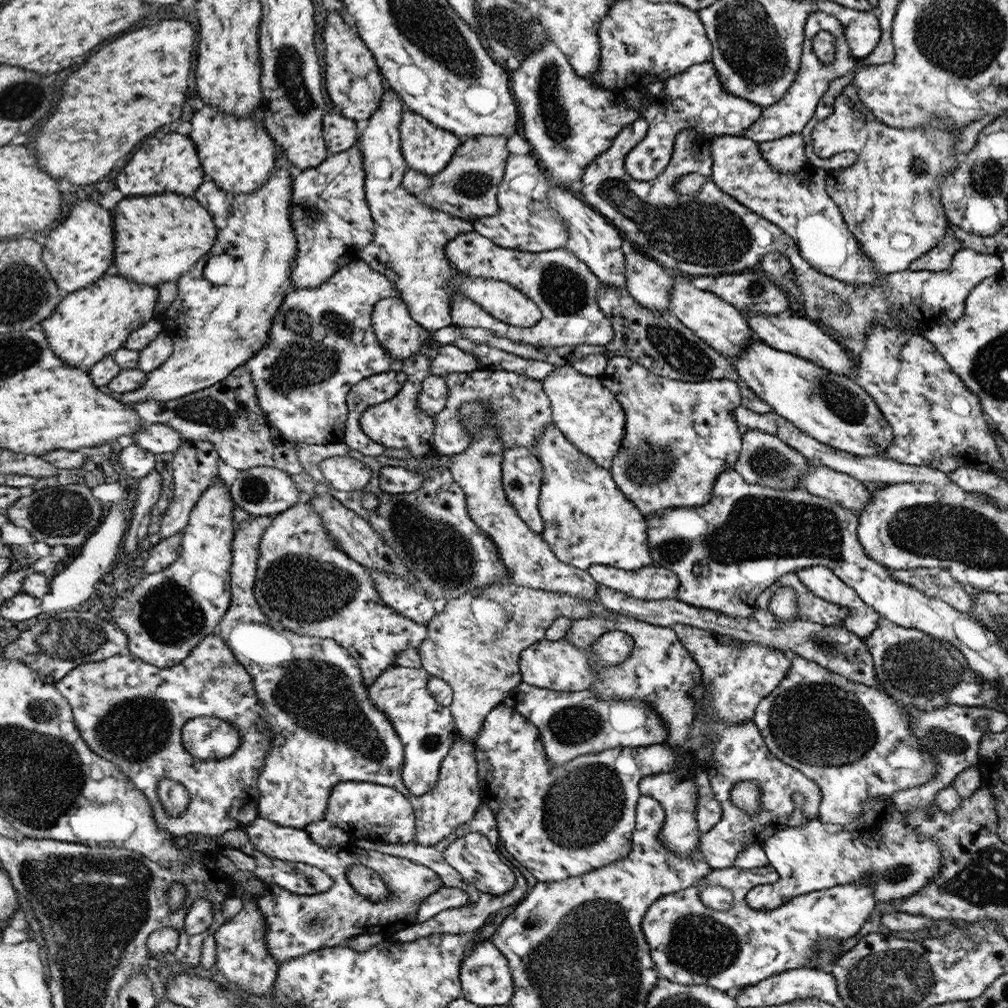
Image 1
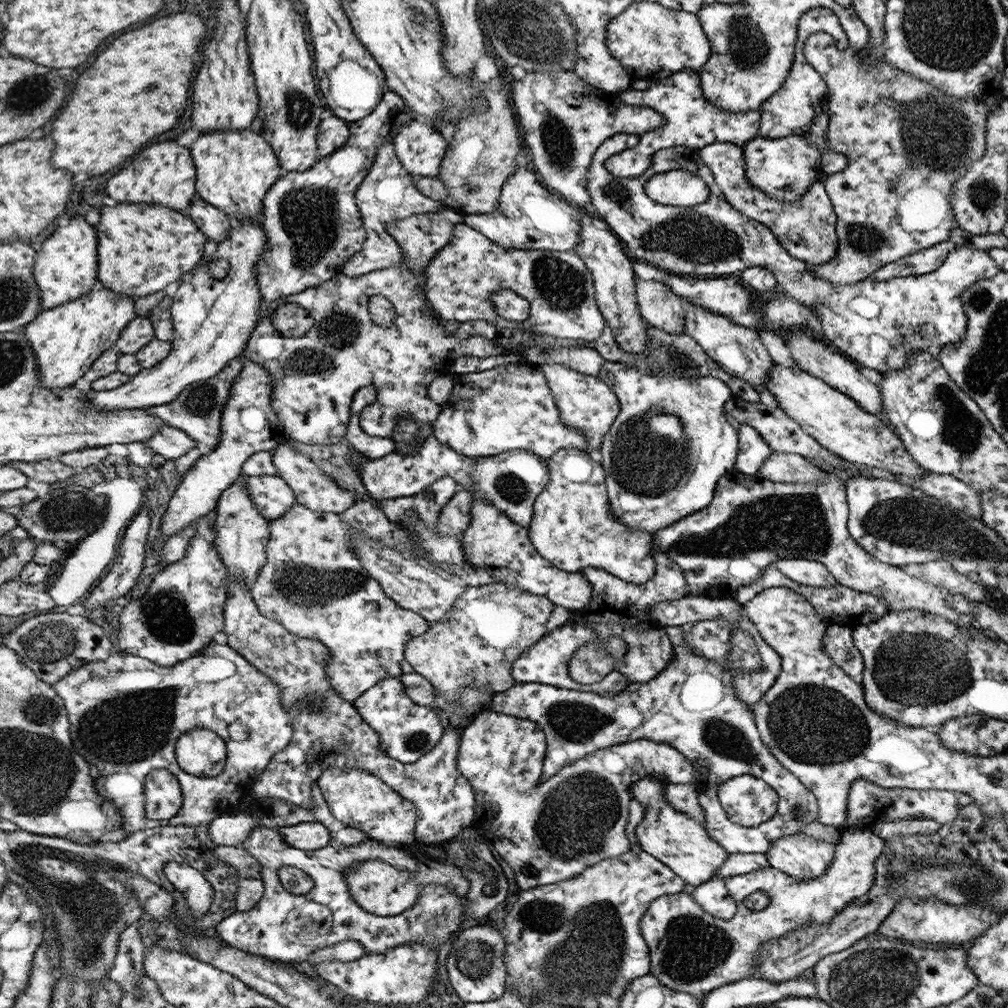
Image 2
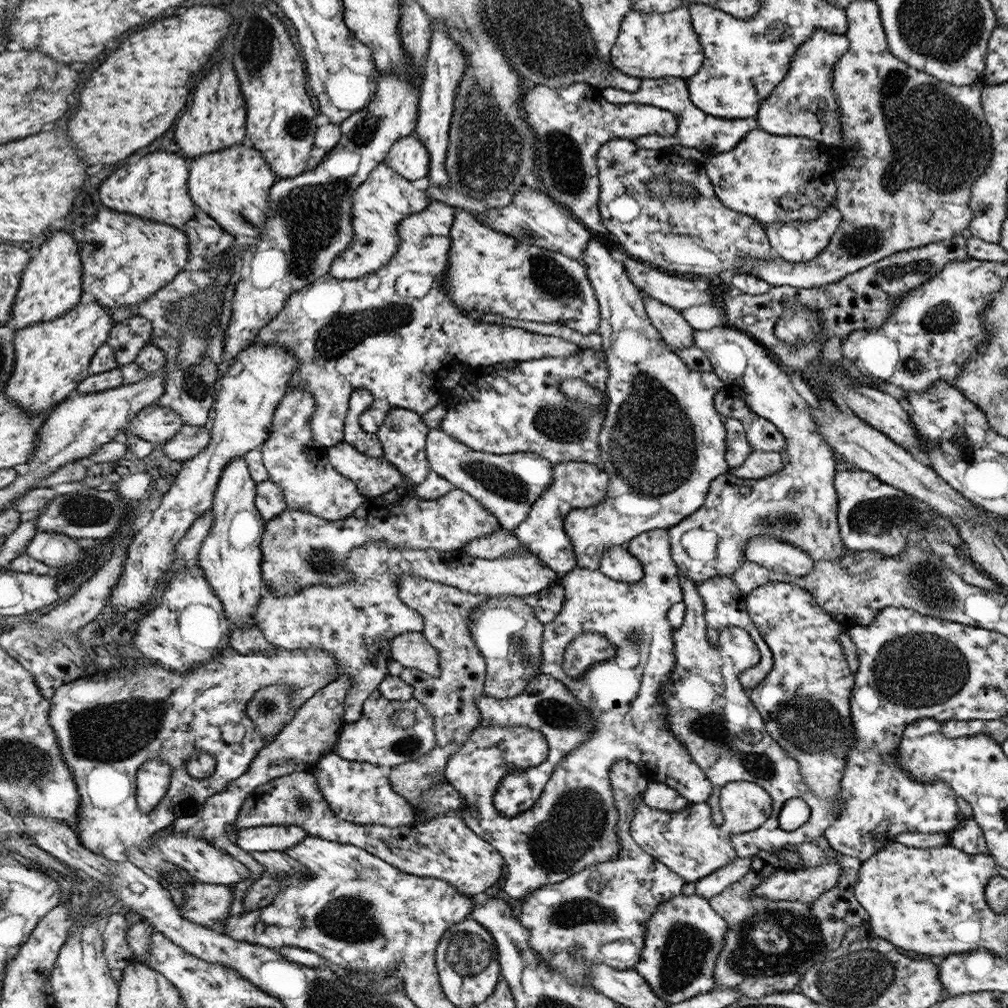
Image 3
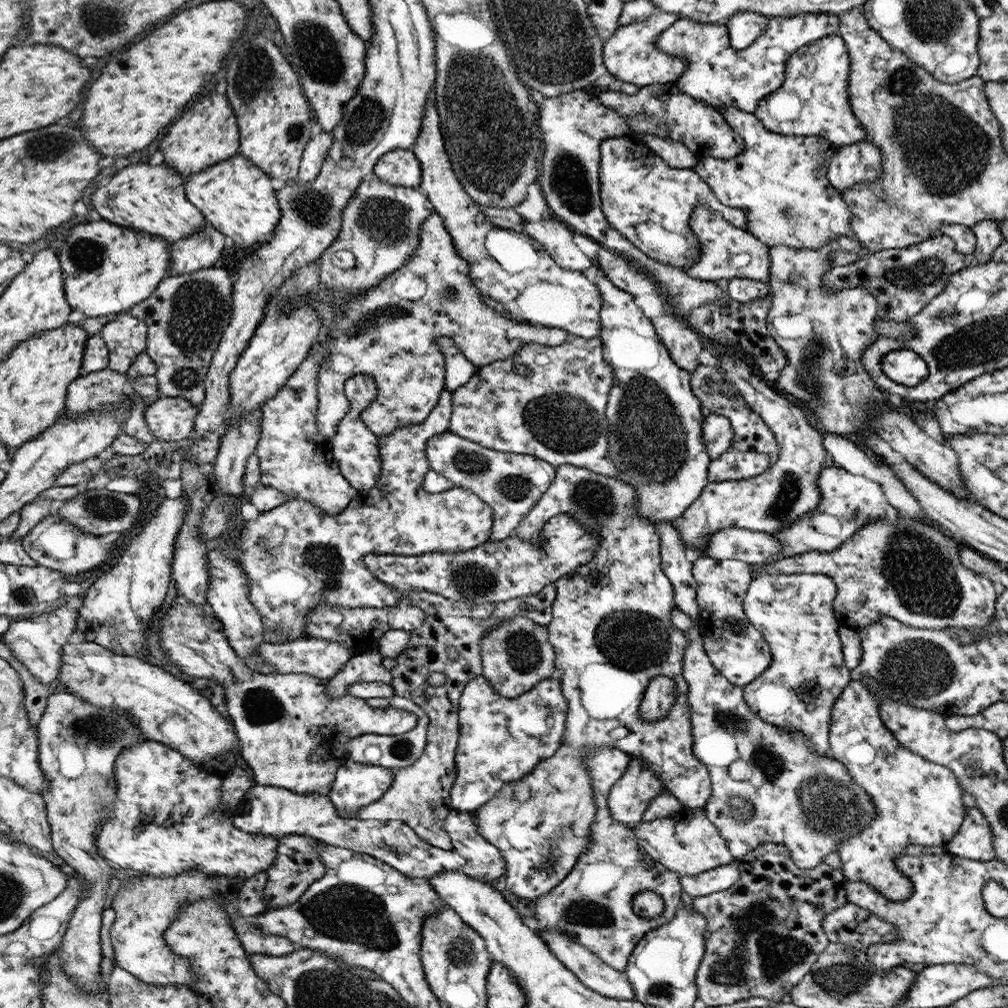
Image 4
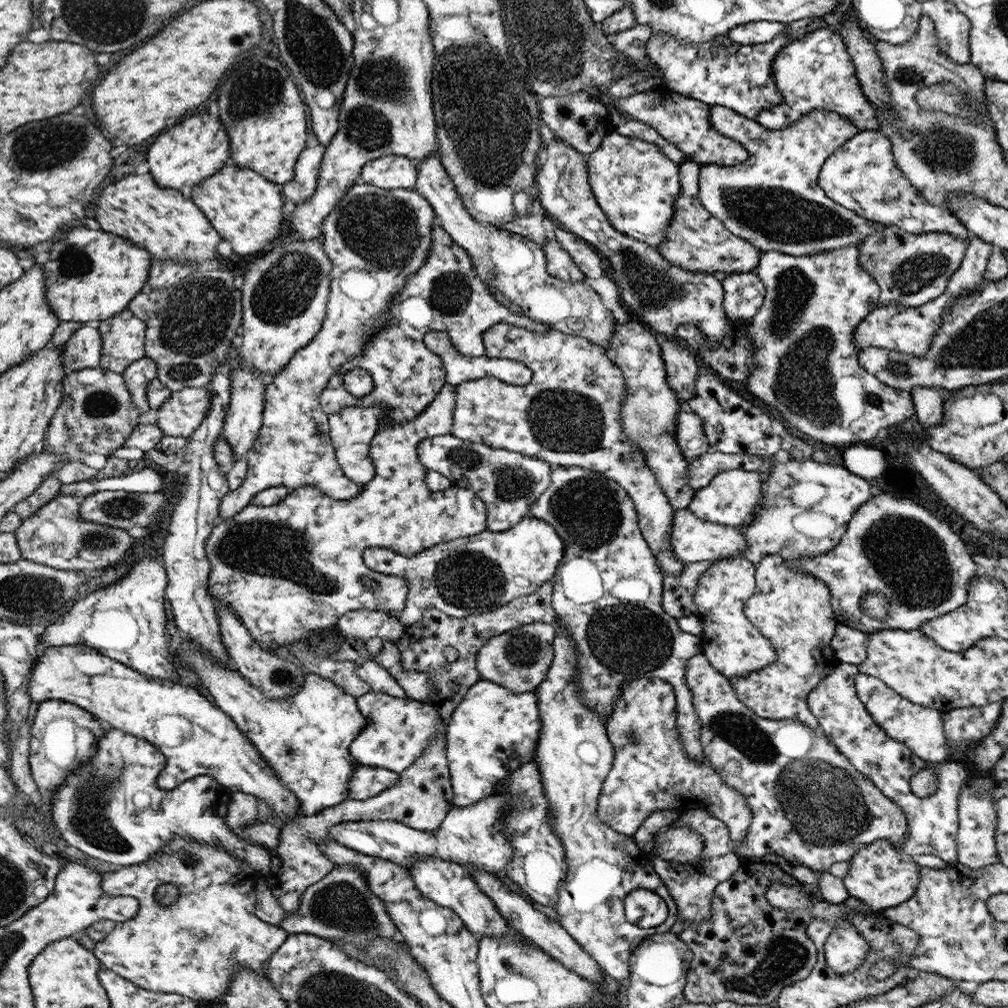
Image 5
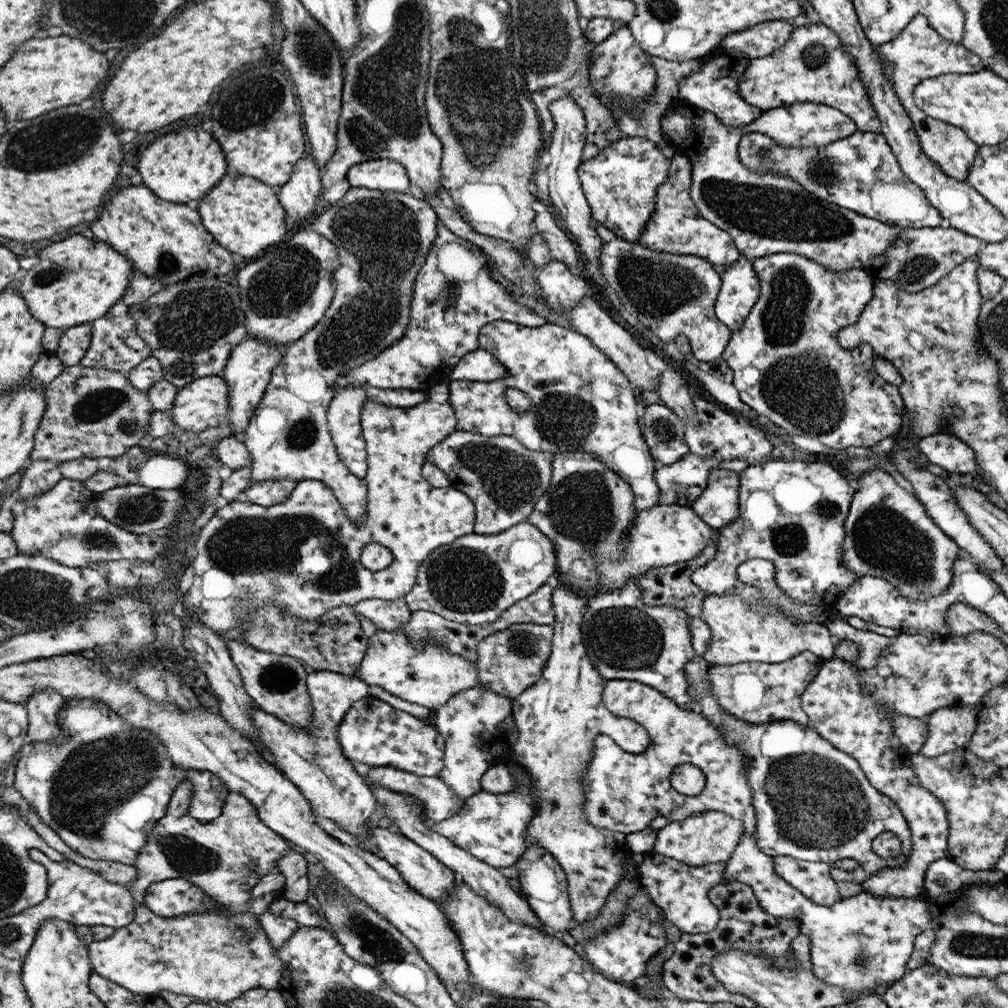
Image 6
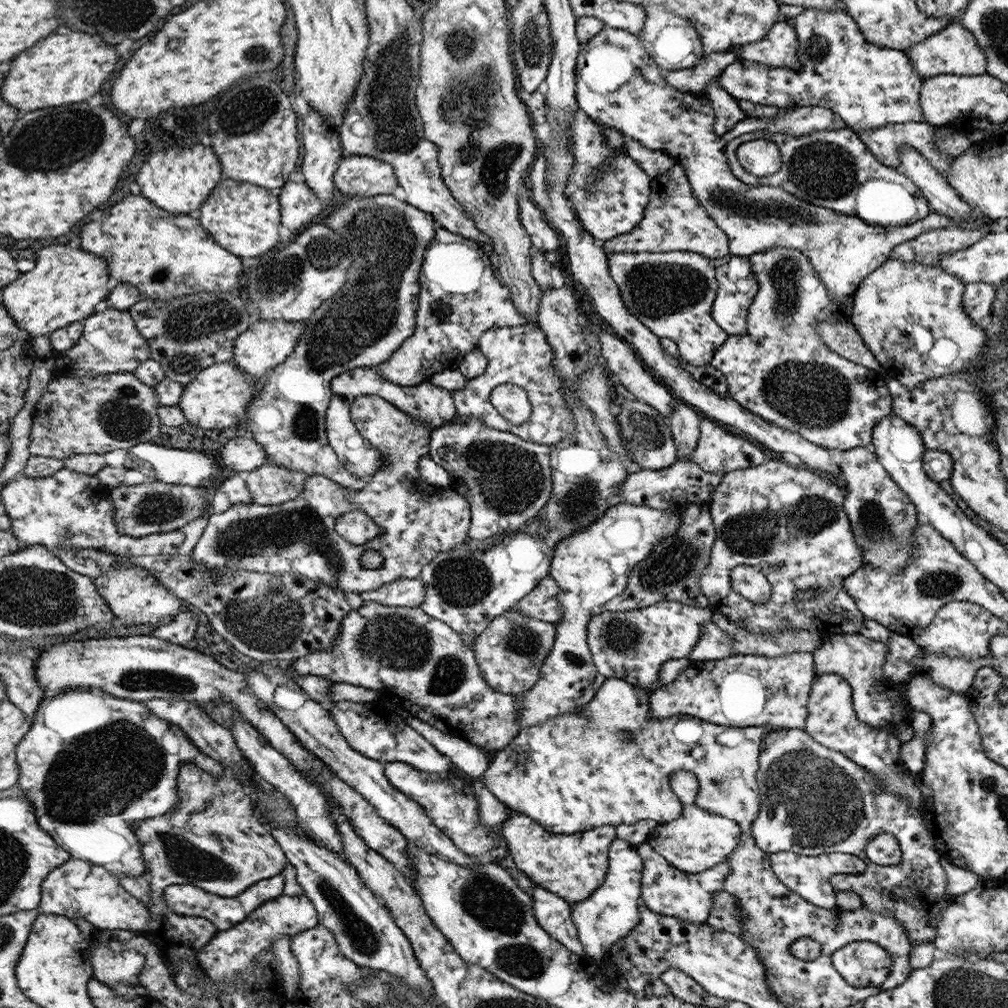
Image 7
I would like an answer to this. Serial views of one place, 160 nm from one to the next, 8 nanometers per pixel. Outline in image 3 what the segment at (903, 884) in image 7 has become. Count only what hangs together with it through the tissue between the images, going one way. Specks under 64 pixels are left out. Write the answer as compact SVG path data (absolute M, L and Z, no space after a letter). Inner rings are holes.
M681 576L684 598L681 600L685 604L685 620L681 627L673 631L675 667L669 676L669 682L661 690L661 702L669 708L669 728L673 730L674 736L682 741L688 751L693 755L700 767L705 771L705 776L713 784L713 792L704 804L711 810L711 817L717 827L722 824L722 812L718 806L718 794L724 784L730 782L746 781L758 784L772 797L772 812L766 822L758 828L758 834L739 833L731 836L733 847L737 851L737 856L750 857L758 854L761 850L776 850L786 845L801 845L804 843L814 843L818 836L825 836L825 830L841 817L843 813L843 796L840 790L835 796L833 807L824 799L817 797L813 789L805 784L801 774L800 764L781 747L777 740L768 734L765 727L764 718L757 707L753 704L749 691L739 679L739 674L748 667L755 665L760 658L760 651L752 637L746 633L744 628L738 626L727 626L720 633L718 649L708 642L708 621L705 619L705 601L702 600L701 593L696 582L690 580L688 576ZM791 798L801 798L810 807L810 818L800 828L787 831L780 828L778 815L782 810L782 805Z

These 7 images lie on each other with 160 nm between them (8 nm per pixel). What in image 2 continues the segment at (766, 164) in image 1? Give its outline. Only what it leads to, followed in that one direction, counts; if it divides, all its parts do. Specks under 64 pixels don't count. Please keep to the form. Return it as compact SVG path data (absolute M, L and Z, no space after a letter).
M716 142L701 147L699 153L702 161L713 171L725 199L752 220L769 228L794 257L809 265L819 265L837 258L837 213L823 183L827 178L825 174L819 176L797 202L782 202L767 196L749 180L746 175L745 150L742 146L731 142Z

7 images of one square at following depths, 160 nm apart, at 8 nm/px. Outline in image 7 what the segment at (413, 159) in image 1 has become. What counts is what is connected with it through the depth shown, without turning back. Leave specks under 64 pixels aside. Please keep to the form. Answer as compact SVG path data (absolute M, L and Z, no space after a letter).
M344 157L334 176L335 186L349 197L390 195L398 186L394 171L392 165L373 157Z

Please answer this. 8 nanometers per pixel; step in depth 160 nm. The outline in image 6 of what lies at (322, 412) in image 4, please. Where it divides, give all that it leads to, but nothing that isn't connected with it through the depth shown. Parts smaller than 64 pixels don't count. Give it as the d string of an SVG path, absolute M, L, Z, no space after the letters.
M438 225L436 242L413 284L412 318L409 320L405 335L382 351L374 360L369 360L361 367L342 374L338 378L336 389L348 385L362 385L363 387L428 393L432 387L448 379L453 368L461 362L464 356L480 348L481 328L494 320L504 320L530 328L541 327L549 321L534 314L528 307L518 304L511 294L504 290L504 286L500 286L500 283L492 282L492 276L488 272L488 258L477 244L459 237L457 233L450 232L450 229L444 225Z

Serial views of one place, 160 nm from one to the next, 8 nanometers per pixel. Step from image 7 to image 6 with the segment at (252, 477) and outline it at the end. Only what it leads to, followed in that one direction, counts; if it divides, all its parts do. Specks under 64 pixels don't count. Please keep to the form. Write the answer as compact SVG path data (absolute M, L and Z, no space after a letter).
M262 479L250 483L244 492L243 499L250 501L251 504L272 507L289 499L296 486L295 480Z

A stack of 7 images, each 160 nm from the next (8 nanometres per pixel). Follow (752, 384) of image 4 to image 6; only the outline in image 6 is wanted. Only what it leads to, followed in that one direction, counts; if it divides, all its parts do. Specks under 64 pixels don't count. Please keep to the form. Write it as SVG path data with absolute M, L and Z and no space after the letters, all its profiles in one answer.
M715 468L710 473L707 487L691 509L706 525L721 530L740 516L740 486L740 473Z

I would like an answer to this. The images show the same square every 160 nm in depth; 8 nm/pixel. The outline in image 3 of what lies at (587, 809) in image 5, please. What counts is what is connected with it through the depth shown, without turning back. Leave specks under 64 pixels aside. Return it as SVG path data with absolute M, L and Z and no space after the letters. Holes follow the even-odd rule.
M630 761L616 762L612 765L612 773L612 787L616 799L614 803L620 811L620 820L616 826L616 833L620 837L621 843L620 854L614 859L586 867L562 882L546 885L526 895L523 899L522 913L518 918L529 929L530 946L538 953L542 961L550 964L551 967L558 968L561 973L564 973L564 976L582 988L592 988L590 985L591 966L596 963L610 965L618 970L635 968L644 948L646 921L653 917L654 912L664 901L680 895L682 886L686 884L685 877L680 876L673 869L662 864L662 861L647 853L632 837L632 822L636 813L634 802L636 799L642 798L642 794L649 785L648 778L642 774L637 765ZM614 942L620 942L620 944L630 942L634 946L634 958L626 956L626 960L628 960L626 964L612 964L616 960L602 956L602 946L608 946Z

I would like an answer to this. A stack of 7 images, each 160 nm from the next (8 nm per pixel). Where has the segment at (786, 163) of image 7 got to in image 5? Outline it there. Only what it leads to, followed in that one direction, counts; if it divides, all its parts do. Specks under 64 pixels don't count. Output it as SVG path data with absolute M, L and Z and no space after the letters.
M878 129L860 130L856 136L837 148L821 168L818 183L826 195L838 204L885 227L895 226L915 235L945 232L966 240L972 237L958 217L948 209L930 204L905 177L905 173L897 168L896 158L893 157L893 143Z

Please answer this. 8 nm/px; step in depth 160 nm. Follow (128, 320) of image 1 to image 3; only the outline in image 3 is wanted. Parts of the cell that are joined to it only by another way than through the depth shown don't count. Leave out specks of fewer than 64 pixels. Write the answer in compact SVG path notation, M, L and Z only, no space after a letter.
M85 294L81 304L62 318L17 331L14 339L17 345L16 371L5 388L9 398L29 409L29 412L45 416L78 392L82 380L92 374L93 358L117 326L112 313L101 301L95 300L95 296Z

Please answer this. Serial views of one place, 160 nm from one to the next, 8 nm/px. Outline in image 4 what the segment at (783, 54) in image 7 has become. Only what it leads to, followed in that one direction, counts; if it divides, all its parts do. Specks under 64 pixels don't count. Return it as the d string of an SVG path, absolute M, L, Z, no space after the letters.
M739 12L733 18L725 21L724 25L730 35L732 48L743 50L749 48L769 27L769 18L758 12Z

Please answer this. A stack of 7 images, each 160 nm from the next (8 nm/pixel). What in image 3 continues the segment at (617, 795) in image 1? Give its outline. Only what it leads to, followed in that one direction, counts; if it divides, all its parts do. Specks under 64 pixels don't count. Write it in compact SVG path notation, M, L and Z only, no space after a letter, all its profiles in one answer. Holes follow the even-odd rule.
M567 460L554 465L554 468L556 478L550 486L550 492L546 492L546 496L542 496L542 500L534 504L534 512L529 513L530 520L526 520L526 524L522 524L522 528L518 528L514 535L552 573L561 575L557 583L565 589L565 604L557 618L545 625L541 674L560 680L585 708L589 708L595 722L593 735L561 760L534 806L514 816L507 816L496 809L494 792L508 771L535 767L547 759L549 746L546 737L539 730L529 726L479 726L465 742L465 746L449 758L445 768L446 780L462 795L464 804L460 811L464 814L465 823L478 836L489 841L504 857L508 868L504 892L511 898L521 900L538 888L562 882L586 867L614 859L620 854L620 837L616 833L620 811L614 803L616 799L612 787L612 765L616 762L630 761L637 765L648 781L666 783L666 786L673 788L690 803L704 806L713 792L713 784L705 776L705 771L669 728L669 708L661 702L661 690L669 682L676 664L673 640L675 628L670 624L668 612L673 604L684 598L680 568L673 561L669 533L666 529L644 532L628 544L606 550L600 569L577 568L578 557L565 528L566 517L574 510L591 509L601 504L608 496L610 482L608 474L600 466L586 461ZM584 633L604 635L616 647L616 654L615 657L593 664L580 678L570 677L564 669L565 650L576 637Z

